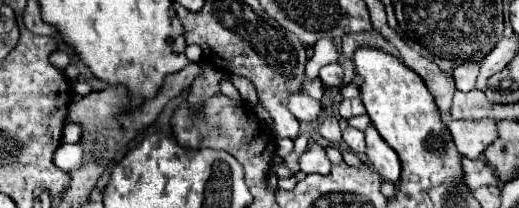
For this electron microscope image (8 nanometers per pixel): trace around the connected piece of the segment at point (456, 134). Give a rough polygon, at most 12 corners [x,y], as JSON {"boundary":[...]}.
{"boundary":[[493,120],[445,124],[457,152],[479,158],[497,138]]}

